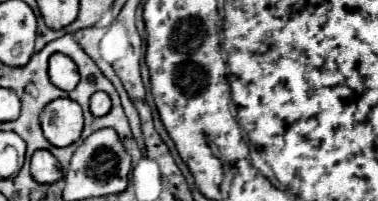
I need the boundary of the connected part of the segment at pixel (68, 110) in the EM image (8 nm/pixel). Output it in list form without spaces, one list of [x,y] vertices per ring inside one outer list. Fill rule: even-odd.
[[[71,98],[53,100],[41,112],[41,126],[53,146],[69,146],[79,140],[83,130],[81,106]]]

